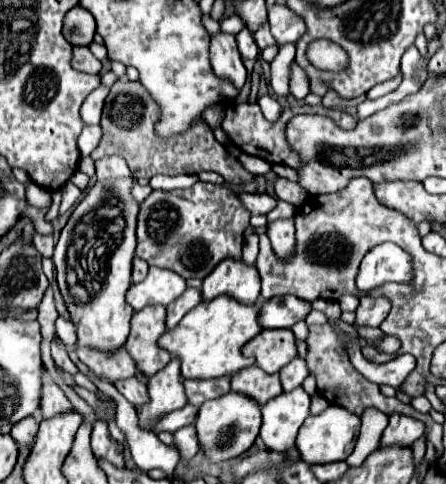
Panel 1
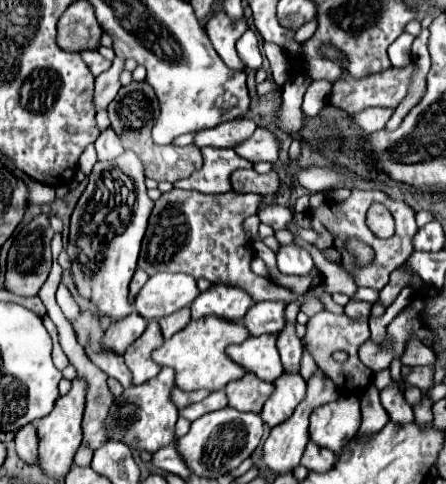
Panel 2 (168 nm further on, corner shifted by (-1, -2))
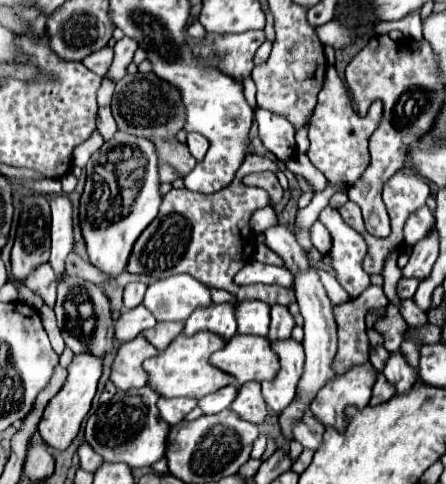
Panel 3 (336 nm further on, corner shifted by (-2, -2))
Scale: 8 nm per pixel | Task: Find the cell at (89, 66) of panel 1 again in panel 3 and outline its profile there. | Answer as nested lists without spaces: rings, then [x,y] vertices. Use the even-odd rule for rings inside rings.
[[[104,47],[104,49],[100,49],[100,51],[90,53],[86,59],[82,59],[82,63],[84,63],[92,73],[104,77],[106,71],[108,71],[108,67],[110,67],[110,63],[112,63],[112,57],[114,57],[112,49],[110,49],[110,47]]]

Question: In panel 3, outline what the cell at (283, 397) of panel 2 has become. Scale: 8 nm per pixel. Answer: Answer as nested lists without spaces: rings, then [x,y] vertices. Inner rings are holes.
[[[288,339],[286,343],[272,343],[272,349],[280,359],[280,371],[276,379],[262,383],[262,397],[274,413],[280,413],[294,399],[296,385],[304,373],[304,351],[294,339]]]

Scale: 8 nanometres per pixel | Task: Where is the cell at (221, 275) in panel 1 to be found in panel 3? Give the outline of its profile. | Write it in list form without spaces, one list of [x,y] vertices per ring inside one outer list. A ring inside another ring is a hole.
[[[210,303],[208,307],[198,307],[184,325],[184,335],[194,335],[198,331],[212,331],[224,339],[236,333],[236,303]]]

